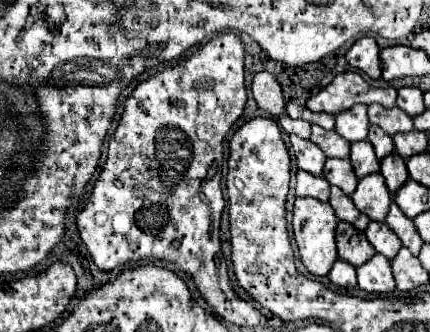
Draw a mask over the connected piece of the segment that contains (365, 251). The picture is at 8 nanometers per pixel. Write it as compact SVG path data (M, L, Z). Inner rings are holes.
M338 222L336 244L338 244L338 256L350 262L352 266L362 266L368 258L376 254L376 250L370 248L370 242L364 236L364 232L356 230L348 222Z

